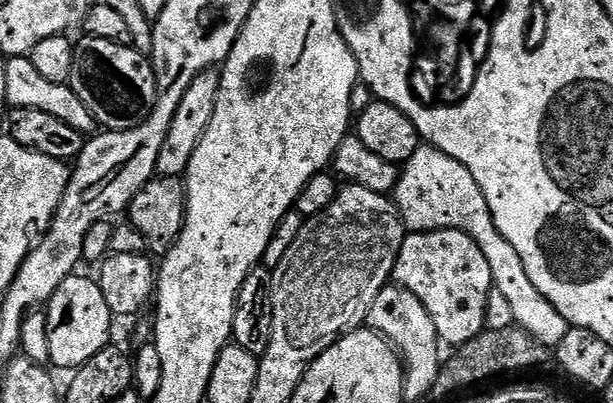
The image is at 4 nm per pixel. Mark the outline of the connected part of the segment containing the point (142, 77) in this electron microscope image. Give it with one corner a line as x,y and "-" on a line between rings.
87,36
81,39
81,42
75,43
70,83
78,100
90,108
97,123
105,131
129,130
142,124
156,103
156,77
149,55
140,53
133,45
123,46

